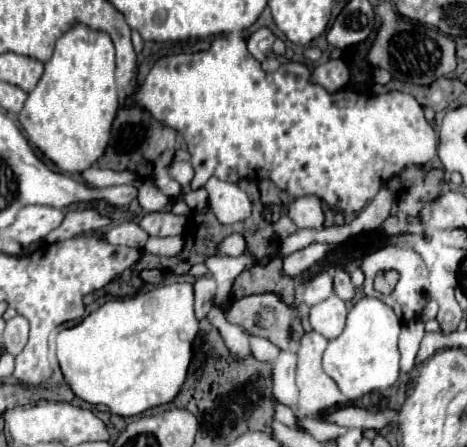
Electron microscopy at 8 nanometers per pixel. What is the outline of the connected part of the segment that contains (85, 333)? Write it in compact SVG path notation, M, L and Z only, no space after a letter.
M172 283L152 291L140 291L134 297L106 301L74 327L64 327L56 335L54 351L64 383L68 383L78 399L94 407L106 405L112 415L136 417L152 407L172 403L178 397L188 377L188 367L194 359L192 343L196 335L198 319L194 315L192 283Z

